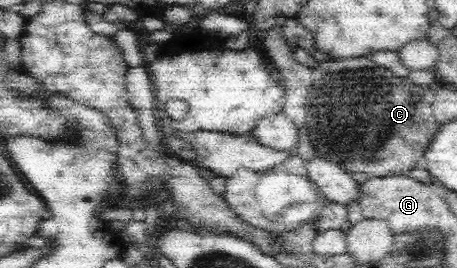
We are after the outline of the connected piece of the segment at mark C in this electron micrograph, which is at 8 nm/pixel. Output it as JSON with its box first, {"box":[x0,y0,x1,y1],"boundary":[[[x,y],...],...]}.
{"box":[305,66,440,177],"boundary":[[[383,66],[327,73],[321,80],[313,80],[307,95],[305,127],[315,150],[314,156],[335,163],[350,174],[363,172],[371,177],[407,175],[421,162],[429,143],[440,130],[432,110],[434,98],[435,91],[431,87],[415,85],[409,77],[397,77]]]}

